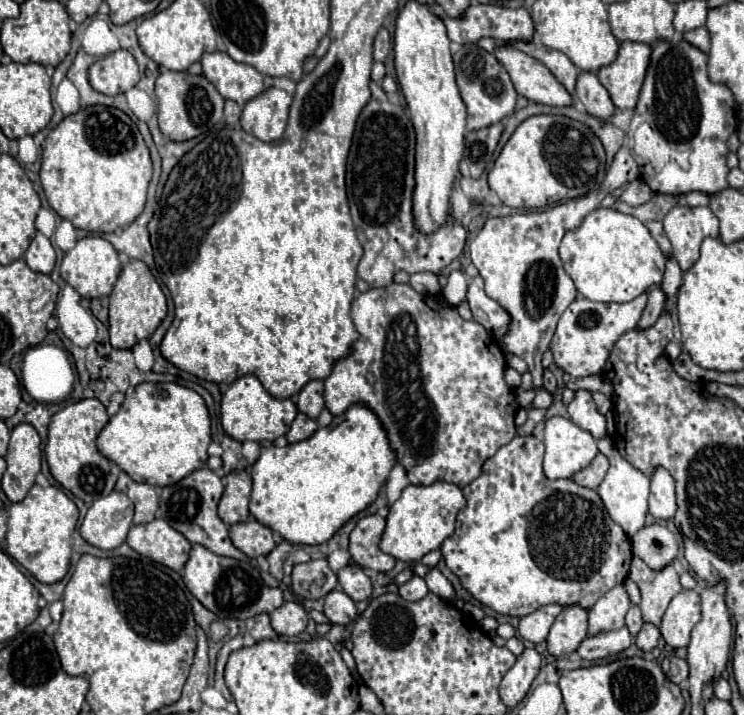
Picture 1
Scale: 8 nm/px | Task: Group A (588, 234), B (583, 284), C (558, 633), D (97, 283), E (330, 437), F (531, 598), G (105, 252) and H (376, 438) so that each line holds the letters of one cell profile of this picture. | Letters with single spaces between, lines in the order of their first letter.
A B
C
D G
E H
F

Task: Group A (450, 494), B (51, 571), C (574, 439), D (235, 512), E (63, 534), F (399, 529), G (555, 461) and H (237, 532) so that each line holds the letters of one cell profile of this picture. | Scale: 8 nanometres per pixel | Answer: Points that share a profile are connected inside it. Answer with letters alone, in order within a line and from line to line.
A F
B E
C G
D
H

